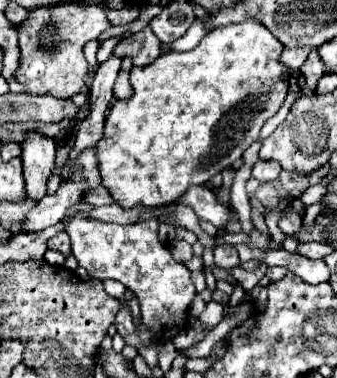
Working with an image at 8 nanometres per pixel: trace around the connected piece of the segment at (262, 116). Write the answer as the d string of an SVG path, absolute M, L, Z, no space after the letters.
M249 19L239 25L213 29L191 51L169 51L149 67L133 67L131 85L135 93L131 99L115 101L95 149L101 185L109 189L115 203L123 211L137 205L147 209L169 205L185 195L191 185L203 185L213 175L231 167L259 137L263 123L285 101L289 81L285 79L285 65L279 61L281 51L281 41L269 35L261 23Z

